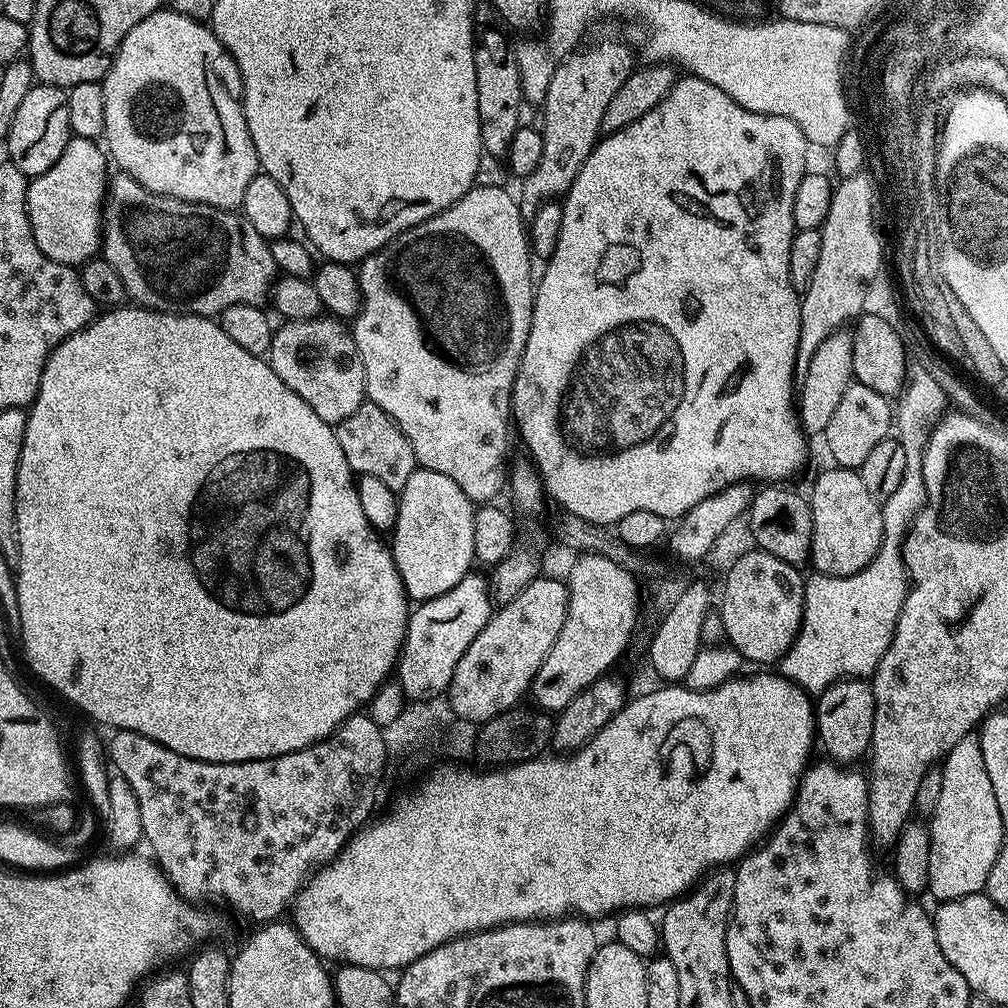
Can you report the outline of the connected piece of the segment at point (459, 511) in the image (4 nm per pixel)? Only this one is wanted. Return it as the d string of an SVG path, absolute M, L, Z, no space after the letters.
M417 467L410 476L403 491L398 494L397 504L399 510L390 536L390 547L405 595L414 602L441 596L446 590L456 586L464 576L469 575L470 566L474 564L475 505L446 474L422 467Z

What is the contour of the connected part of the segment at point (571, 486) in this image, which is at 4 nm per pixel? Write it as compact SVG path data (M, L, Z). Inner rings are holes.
M688 74L677 79L676 85L672 87L670 94L661 104L654 105L650 111L642 114L642 118L638 118L638 122L630 122L630 126L626 126L622 130L607 133L597 143L596 148L590 154L590 158L586 158L582 170L578 170L578 178L574 178L574 182L562 200L564 205L562 234L558 234L558 246L551 258L543 265L544 273L541 276L539 273L538 283L534 288L532 325L530 326L530 334L526 338L526 346L512 387L511 415L514 417L515 431L516 428L520 431L520 440L524 443L525 450L529 452L527 455L534 461L534 467L540 474L540 480L544 483L545 493L551 499L553 496L560 503L559 507L563 511L573 512L578 518L586 518L590 522L605 526L617 525L620 519L626 517L626 514L631 514L636 510L648 510L665 518L671 518L671 516L679 518L686 515L694 506L698 506L698 502L718 494L723 488L728 488L731 484L748 481L757 482L756 480L764 480L760 482L784 482L787 481L784 480L787 476L794 475L803 466L804 459L808 456L807 442L809 443L809 441L806 439L804 429L800 426L800 418L794 407L794 384L792 388L792 380L797 379L796 355L798 354L800 332L776 332L776 288L768 288L768 248L764 248L764 232L776 232L776 200L788 200L788 180L802 182L806 171L804 159L807 158L808 151L810 151L810 145L807 138L802 134L800 127L790 118L767 116L761 112L746 110L742 106L738 106L738 102L734 102L734 98L722 94L722 90L718 90L718 86L710 86L710 82ZM613 322L620 323L620 413L613 414L613 416L572 416L572 408L564 408L564 402L560 400L560 396L564 394L566 378L572 369L572 363L574 363L574 354L579 354L580 347L583 344L589 344L590 338L595 338L598 335L598 330L612 328Z

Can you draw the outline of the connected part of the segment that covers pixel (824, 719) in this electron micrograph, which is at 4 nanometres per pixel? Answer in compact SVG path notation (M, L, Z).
M864 678L834 682L815 697L816 735L831 759L841 766L852 766L869 755L874 734L874 694L871 683Z

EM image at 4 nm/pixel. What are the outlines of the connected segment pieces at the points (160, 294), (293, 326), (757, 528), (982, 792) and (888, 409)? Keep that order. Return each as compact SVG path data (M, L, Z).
M123 174L113 175L107 183L104 193L104 203L102 205L102 259L110 266L114 266L114 274L118 274L118 278L122 278L122 286L137 305L145 308L155 308L158 312L176 312L179 310L189 316L207 316L209 318L219 317L220 312L226 310L226 306L238 306L239 304L263 305L269 299L270 289L278 276L278 269L272 257L269 241L265 240L262 234L258 234L258 230L254 230L254 226L250 226L248 219L239 211L215 208L205 204L191 204L173 196L154 194L150 190L146 190L146 186L142 186L134 178Z
M321 314L315 320L284 320L273 331L272 345L266 357L268 365L322 418L333 426L340 424L358 406L366 403L364 367L351 331L339 319Z
M764 486L752 497L752 506L746 513L748 528L756 539L755 547L761 552L774 554L782 562L804 566L812 555L812 506L788 486Z
M979 735L962 738L942 761L942 795L930 816L930 878L927 891L936 902L957 900L983 893L990 866L998 858L998 850L1006 843L1002 814L998 814L998 798L986 774L986 758L982 758Z
M853 382L846 394L842 394L842 402L838 402L836 413L831 416L830 426L826 426L822 440L828 443L828 452L839 467L858 470L862 462L866 462L870 450L874 450L878 442L889 439L893 428L894 408L889 397L878 394L878 390L870 390L870 386Z

